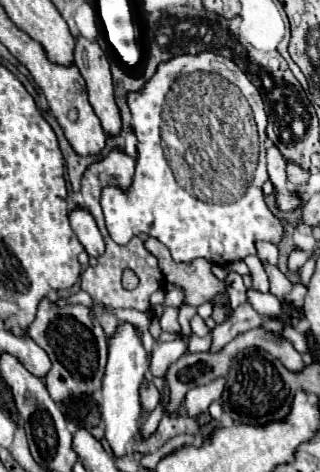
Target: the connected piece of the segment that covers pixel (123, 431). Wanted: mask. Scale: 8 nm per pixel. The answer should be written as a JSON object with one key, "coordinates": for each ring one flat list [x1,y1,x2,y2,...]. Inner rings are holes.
{"coordinates":[[120,322,112,336,108,336,108,362,102,378,102,420,106,430,106,440,112,446,116,456,126,454,126,444,138,430,138,412,140,412,140,398,138,386,148,370,146,350,142,346,142,338,138,336,134,324]]}

